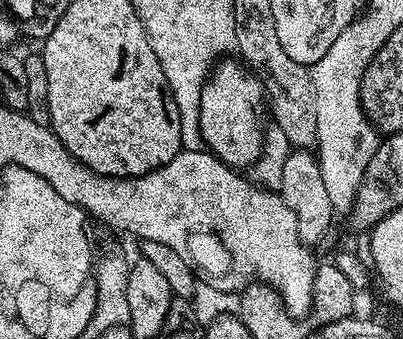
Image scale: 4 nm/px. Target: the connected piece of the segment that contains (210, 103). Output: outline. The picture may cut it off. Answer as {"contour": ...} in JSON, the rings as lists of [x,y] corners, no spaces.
{"contour":[[[220,61],[214,67],[203,86],[200,98],[200,134],[206,149],[218,156],[225,165],[250,168],[263,152],[265,91],[258,73],[238,61],[227,61]]]}

